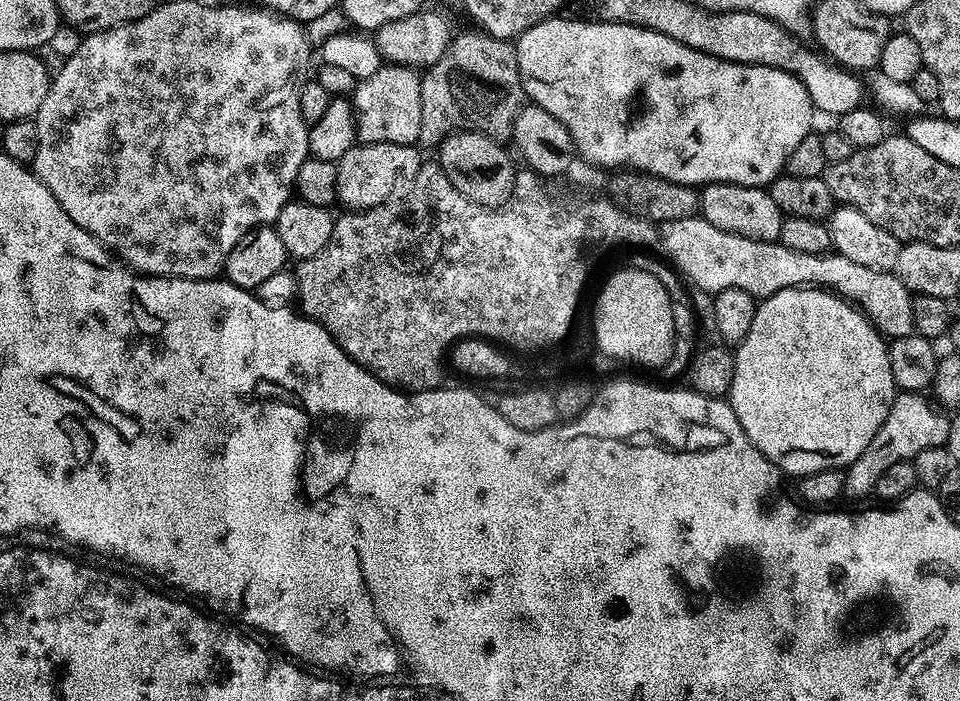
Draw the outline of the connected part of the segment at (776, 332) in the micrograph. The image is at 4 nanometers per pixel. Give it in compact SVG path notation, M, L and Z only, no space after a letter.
M787 288L778 290L773 296L763 297L756 305L754 322L750 325L750 334L735 349L736 361L734 362L734 382L730 386L726 397L731 404L738 422L742 422L742 430L746 430L746 438L754 442L754 446L774 466L778 466L785 477L799 478L806 474L814 474L818 470L830 470L831 468L847 469L874 442L874 434L886 422L886 414L890 414L890 406L894 402L898 391L894 382L894 370L890 366L890 354L888 353L889 341L880 335L879 330L868 321L868 317L842 296L836 295L831 290L822 288Z

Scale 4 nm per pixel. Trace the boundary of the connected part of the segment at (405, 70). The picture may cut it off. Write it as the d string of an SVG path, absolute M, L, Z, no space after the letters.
M384 62L376 73L361 79L355 85L350 99L359 143L390 142L415 145L419 141L422 122L420 77L421 73L415 68Z

